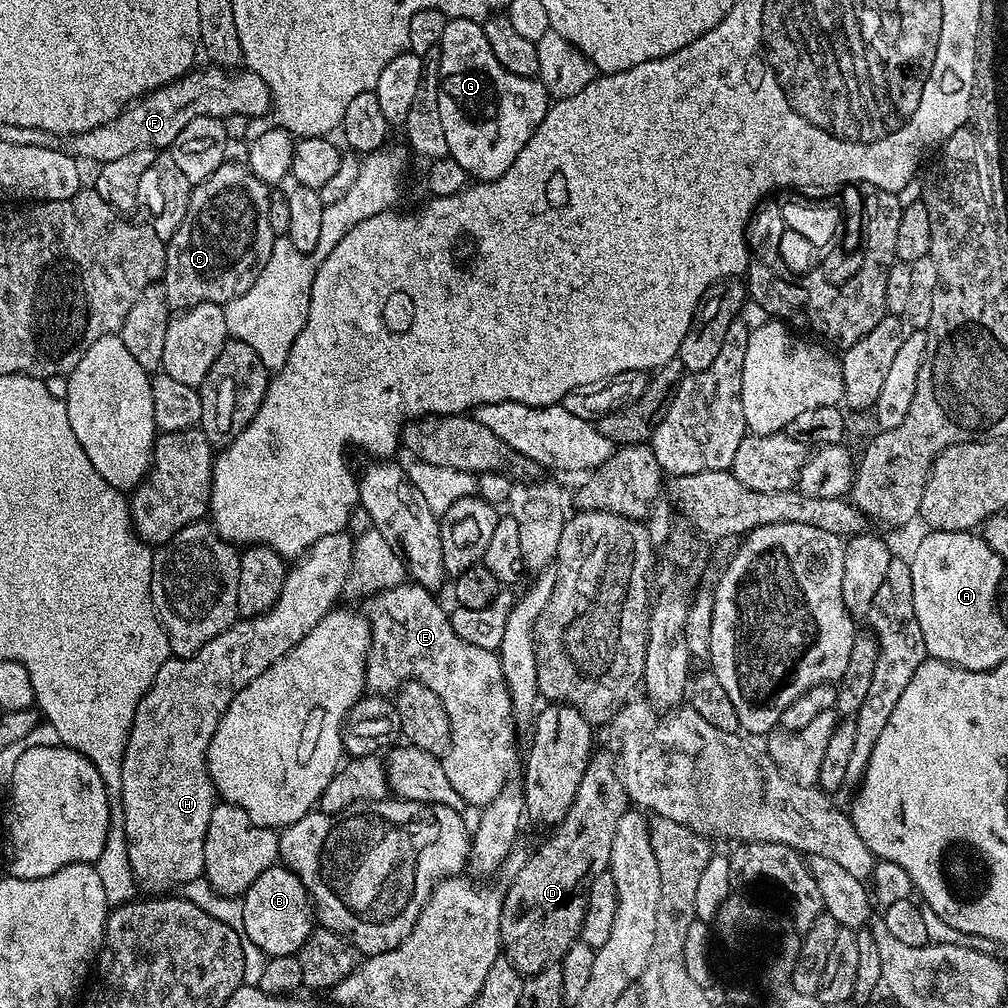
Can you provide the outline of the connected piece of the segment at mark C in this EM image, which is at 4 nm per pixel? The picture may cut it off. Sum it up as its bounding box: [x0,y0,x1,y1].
[162,162,274,309]

